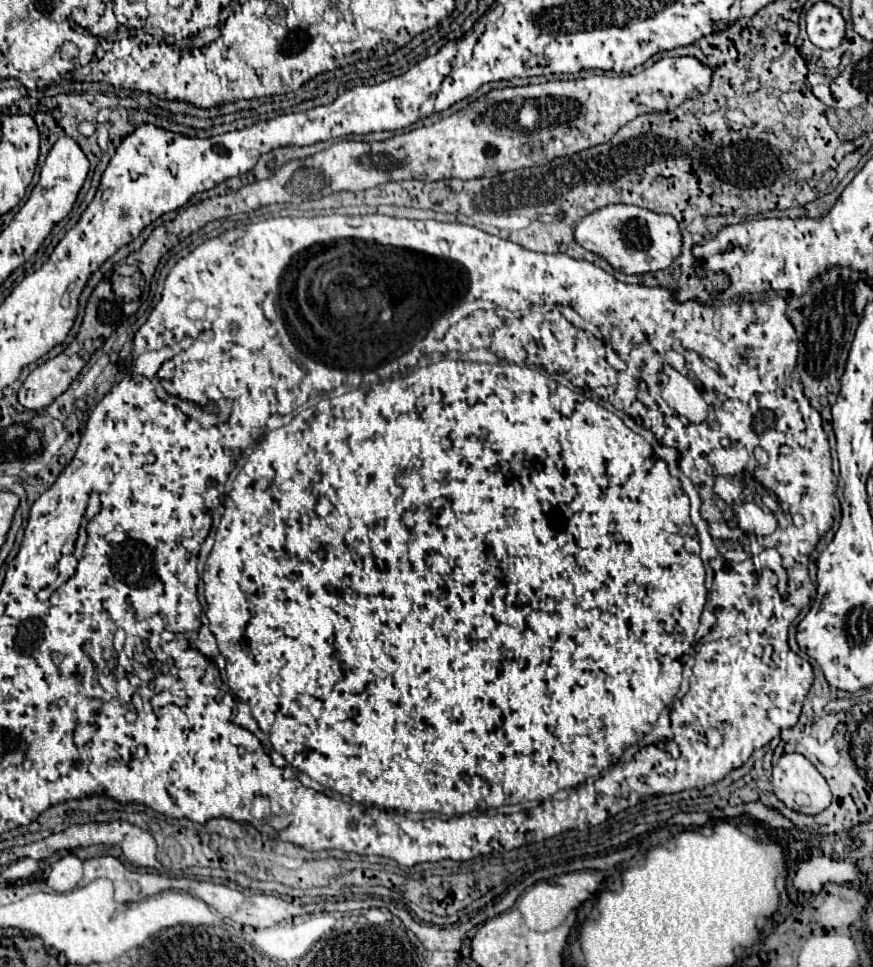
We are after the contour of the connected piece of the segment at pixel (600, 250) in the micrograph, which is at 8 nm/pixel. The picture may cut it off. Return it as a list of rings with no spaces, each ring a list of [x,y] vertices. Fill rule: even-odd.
[[[605,205],[573,227],[573,239],[587,251],[603,257],[615,271],[627,275],[643,275],[667,269],[681,253],[679,225],[671,215],[657,215],[635,205]]]

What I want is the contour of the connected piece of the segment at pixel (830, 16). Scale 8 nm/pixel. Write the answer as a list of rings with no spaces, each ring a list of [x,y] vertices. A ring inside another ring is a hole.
[[[815,3],[807,11],[807,35],[813,45],[821,49],[833,49],[841,45],[845,21],[837,7],[831,3]]]

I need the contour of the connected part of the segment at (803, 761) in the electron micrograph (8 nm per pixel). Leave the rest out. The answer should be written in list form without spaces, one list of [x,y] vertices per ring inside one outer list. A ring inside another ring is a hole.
[[[783,753],[773,767],[775,795],[789,807],[815,815],[829,807],[831,791],[825,777],[801,753]]]

